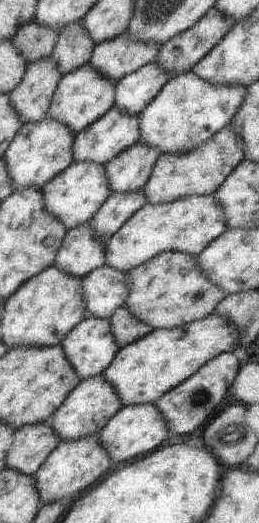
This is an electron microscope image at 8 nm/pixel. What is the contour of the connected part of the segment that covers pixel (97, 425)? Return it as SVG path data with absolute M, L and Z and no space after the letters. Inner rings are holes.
M103 374L84 378L80 385L68 395L65 403L52 415L48 421L63 441L77 440L92 434L98 434L109 423L117 411L124 409L118 391L105 380Z

